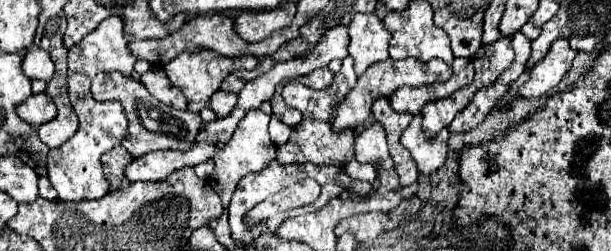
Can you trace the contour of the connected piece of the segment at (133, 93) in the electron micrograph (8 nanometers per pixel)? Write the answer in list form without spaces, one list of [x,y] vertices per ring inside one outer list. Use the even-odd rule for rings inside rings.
[[[104,72],[98,74],[92,80],[92,96],[98,102],[120,102],[126,118],[128,118],[128,136],[120,142],[134,158],[144,156],[148,152],[154,150],[188,150],[194,140],[196,134],[202,126],[202,118],[198,112],[188,112],[188,110],[176,110],[170,106],[164,106],[162,102],[158,102],[154,96],[148,94],[148,90],[134,78],[122,76],[118,72]],[[194,114],[196,118],[196,126],[194,126]]]

